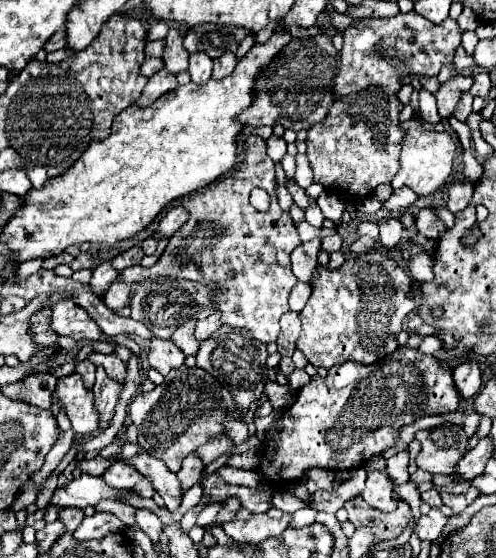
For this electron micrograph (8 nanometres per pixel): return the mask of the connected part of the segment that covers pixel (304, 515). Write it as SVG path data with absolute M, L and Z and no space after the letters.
M303 507L303 509L295 511L291 515L289 529L303 529L303 527L315 523L315 515L317 515L317 509L313 509L313 507Z

